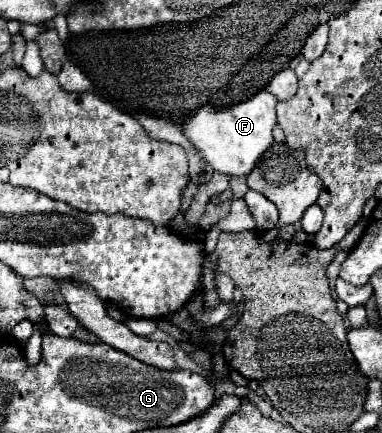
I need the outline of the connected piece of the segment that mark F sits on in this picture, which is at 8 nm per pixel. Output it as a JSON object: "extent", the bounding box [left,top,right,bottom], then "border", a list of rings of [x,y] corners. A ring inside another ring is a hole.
{"extent":[181,91,277,177],"border":[[[261,91],[261,93],[253,95],[251,99],[239,103],[239,105],[233,105],[233,107],[205,105],[195,115],[191,115],[183,121],[181,131],[187,137],[187,141],[191,143],[191,147],[215,171],[231,175],[231,177],[241,177],[241,175],[251,173],[257,159],[273,143],[271,131],[277,123],[275,105],[277,105],[277,99],[269,91]]]}

